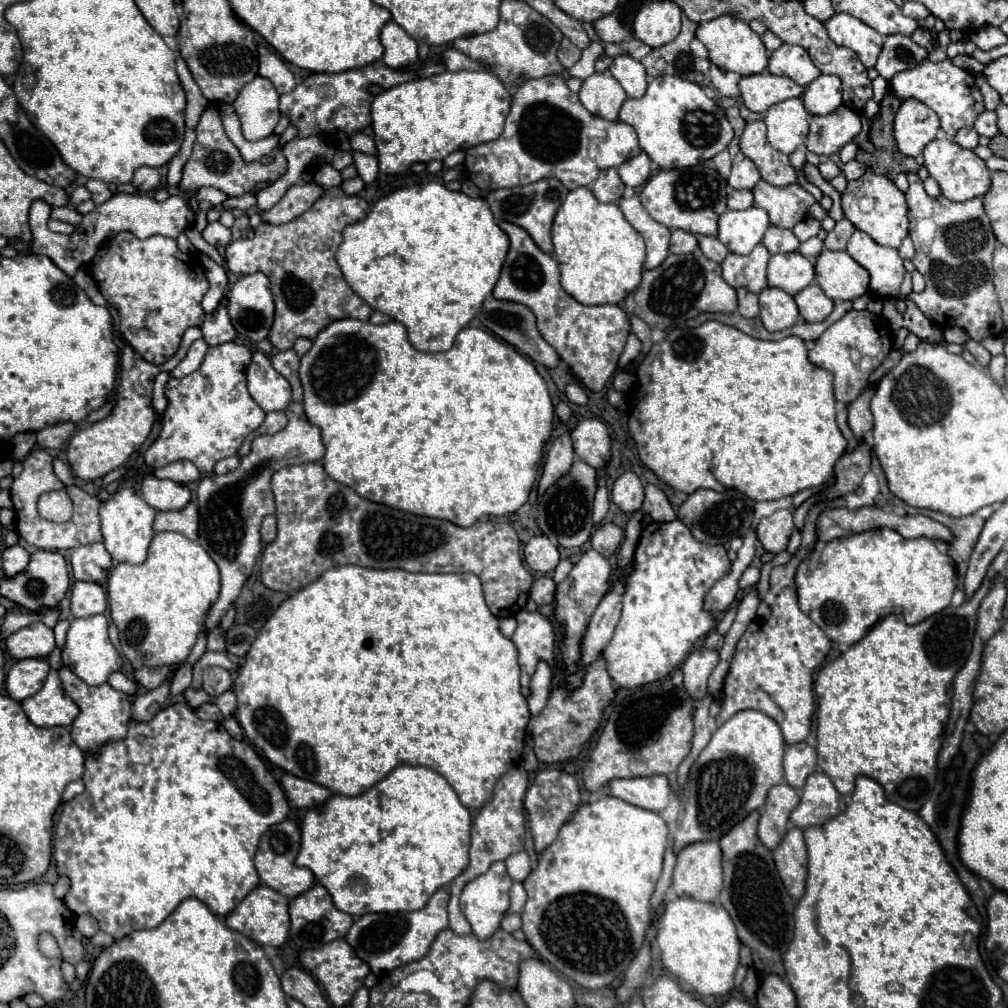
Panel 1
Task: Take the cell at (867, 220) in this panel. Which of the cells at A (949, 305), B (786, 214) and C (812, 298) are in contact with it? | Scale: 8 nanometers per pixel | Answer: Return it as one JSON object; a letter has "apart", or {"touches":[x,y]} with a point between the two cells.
{"A":{"touches":[907,214]},"B":"apart","C":"apart"}

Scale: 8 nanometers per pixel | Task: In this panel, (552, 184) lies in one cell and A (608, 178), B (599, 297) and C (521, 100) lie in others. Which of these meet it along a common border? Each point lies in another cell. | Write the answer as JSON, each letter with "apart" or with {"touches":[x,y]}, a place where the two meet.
{"A":"apart","B":{"touches":[553,220]},"C":{"touches":[531,183]}}

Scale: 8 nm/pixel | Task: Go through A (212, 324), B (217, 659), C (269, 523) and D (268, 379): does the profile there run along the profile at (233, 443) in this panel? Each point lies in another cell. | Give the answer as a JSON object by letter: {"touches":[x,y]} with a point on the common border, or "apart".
{"A":{"touches":[222,343]},"B":"apart","C":"apart","D":{"touches":[247,386]}}

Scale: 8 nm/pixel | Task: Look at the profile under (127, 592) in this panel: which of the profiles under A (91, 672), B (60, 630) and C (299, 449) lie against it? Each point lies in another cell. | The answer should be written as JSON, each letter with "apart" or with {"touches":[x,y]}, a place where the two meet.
{"A":{"touches":[124,657]},"B":"apart","C":{"touches":[219,575]}}

